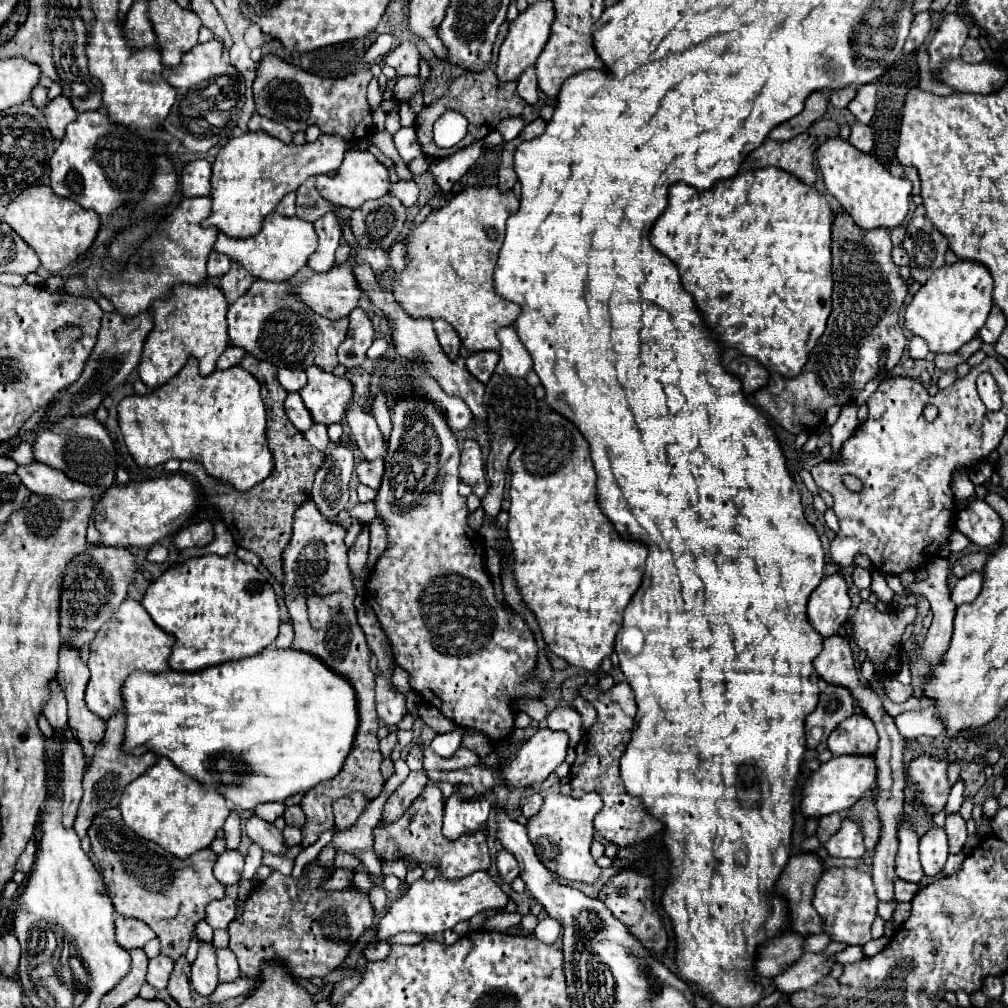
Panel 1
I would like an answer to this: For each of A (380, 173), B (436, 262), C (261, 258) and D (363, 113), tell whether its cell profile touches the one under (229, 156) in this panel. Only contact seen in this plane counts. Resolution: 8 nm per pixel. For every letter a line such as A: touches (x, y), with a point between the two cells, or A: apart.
A: touches (343, 159)
B: apart
C: touches (247, 237)
D: touches (335, 135)

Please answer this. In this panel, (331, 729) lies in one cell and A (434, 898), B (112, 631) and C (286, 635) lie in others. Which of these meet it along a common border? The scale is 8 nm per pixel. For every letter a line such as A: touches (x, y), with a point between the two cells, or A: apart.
A: apart
B: touches (133, 673)
C: touches (282, 647)

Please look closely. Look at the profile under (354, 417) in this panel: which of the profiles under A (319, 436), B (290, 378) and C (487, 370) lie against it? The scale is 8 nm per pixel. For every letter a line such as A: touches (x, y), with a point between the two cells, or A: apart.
A: apart
B: apart
C: apart

